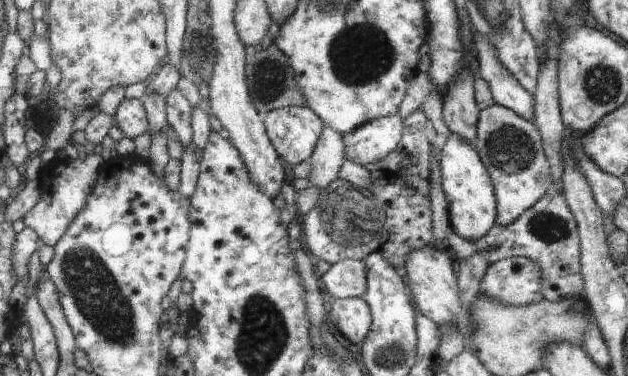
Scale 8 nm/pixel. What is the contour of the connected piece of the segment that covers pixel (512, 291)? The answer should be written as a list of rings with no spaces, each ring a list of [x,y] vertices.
[[[506,257],[490,264],[481,280],[480,292],[491,301],[529,305],[543,301],[543,272],[527,257]]]

